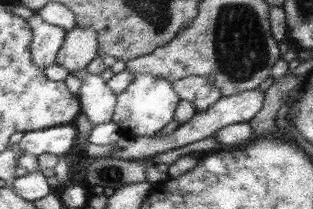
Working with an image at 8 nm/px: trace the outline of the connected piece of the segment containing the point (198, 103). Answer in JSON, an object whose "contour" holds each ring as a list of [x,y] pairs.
{"contour":[[[202,75],[174,81],[174,86],[178,91],[179,97],[193,103],[197,112],[212,109],[220,99],[223,99],[221,88],[217,87],[212,79]]]}

